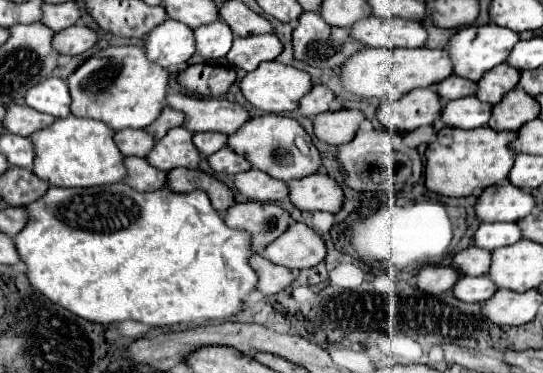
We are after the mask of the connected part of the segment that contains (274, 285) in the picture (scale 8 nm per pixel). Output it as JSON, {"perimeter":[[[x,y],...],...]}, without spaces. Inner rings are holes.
{"perimeter":[[[253,255],[253,257],[249,259],[249,263],[251,263],[251,267],[257,271],[257,275],[259,275],[257,289],[263,291],[265,295],[279,293],[279,291],[283,291],[285,287],[289,287],[289,285],[295,281],[295,273],[293,273],[289,267],[275,265],[275,263],[267,261],[267,259],[261,257],[261,255]]]}

